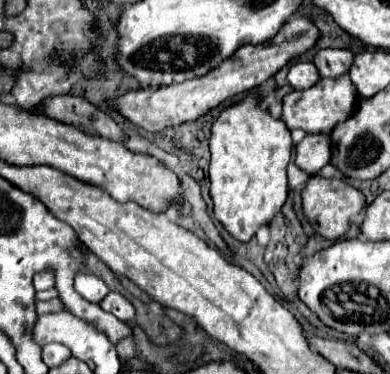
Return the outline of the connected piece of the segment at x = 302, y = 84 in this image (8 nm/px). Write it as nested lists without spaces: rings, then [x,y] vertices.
[[[295,62],[287,72],[287,82],[295,90],[311,88],[317,80],[319,80],[319,76],[317,76],[317,70],[313,68],[311,62]]]

